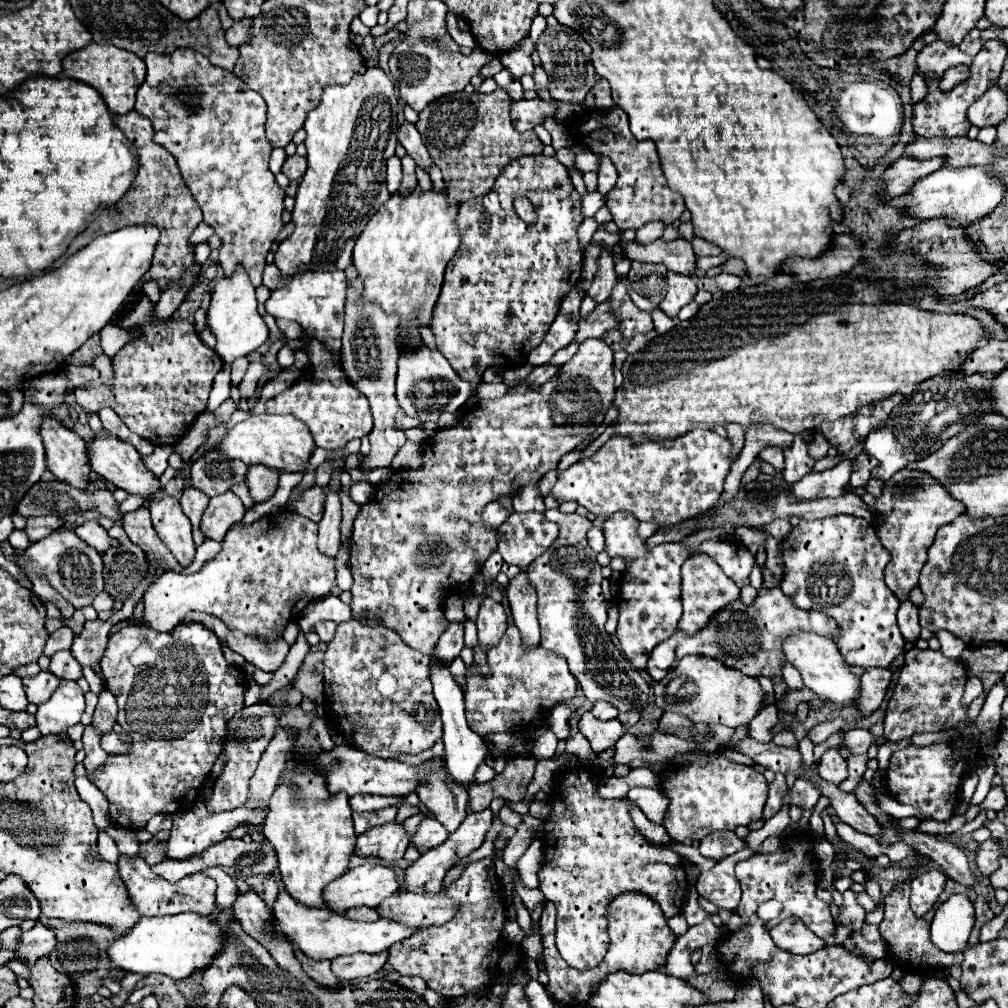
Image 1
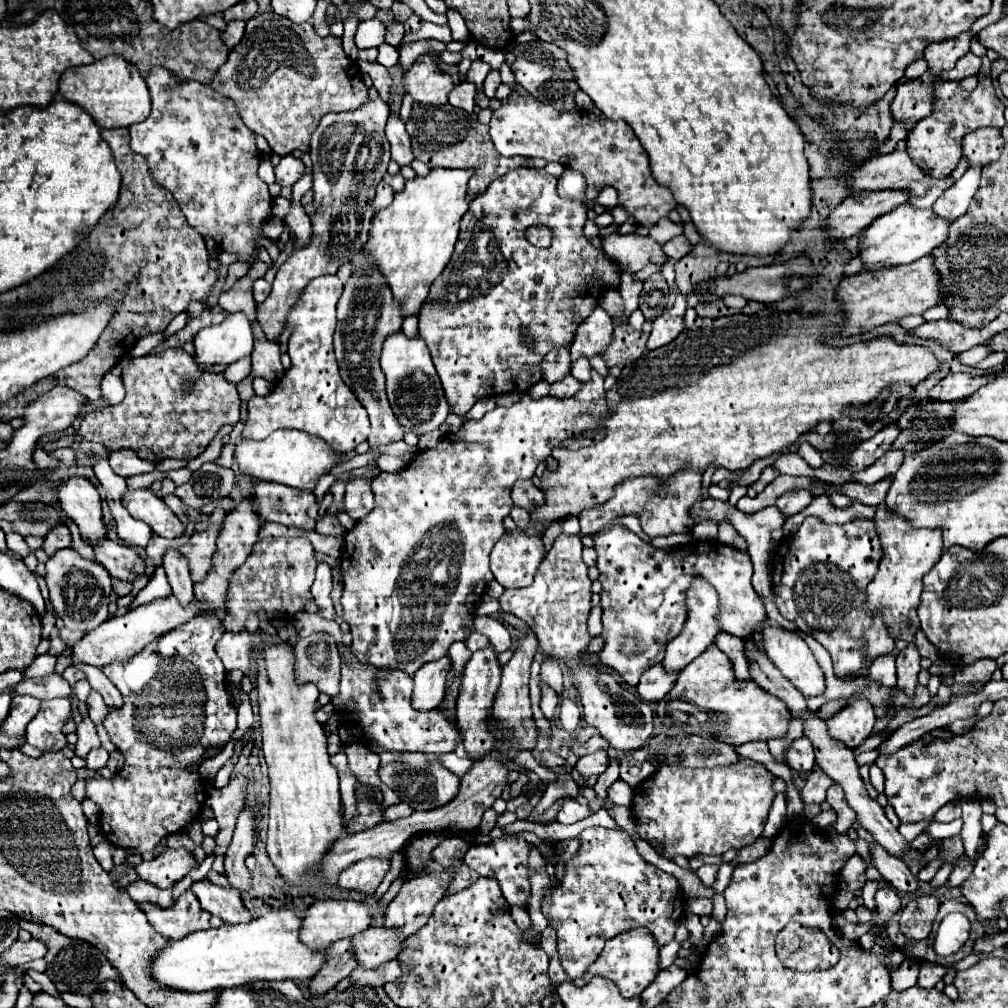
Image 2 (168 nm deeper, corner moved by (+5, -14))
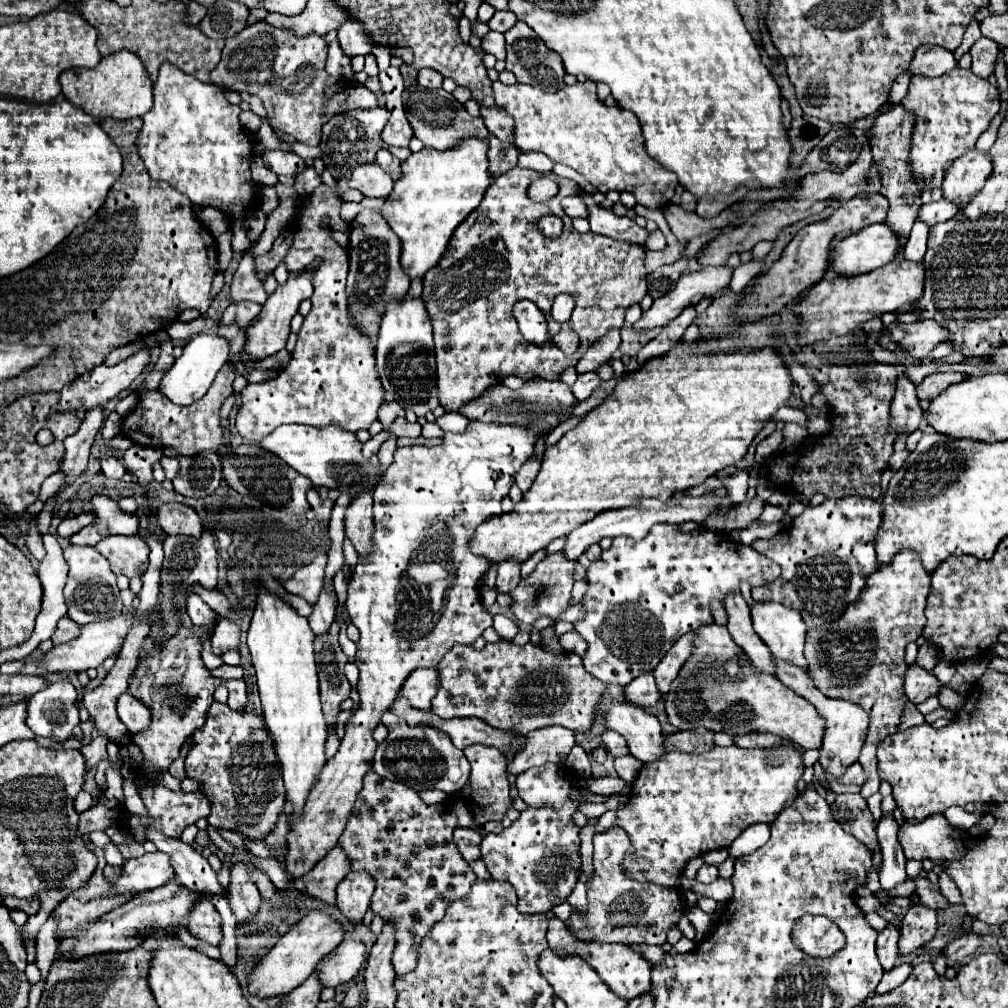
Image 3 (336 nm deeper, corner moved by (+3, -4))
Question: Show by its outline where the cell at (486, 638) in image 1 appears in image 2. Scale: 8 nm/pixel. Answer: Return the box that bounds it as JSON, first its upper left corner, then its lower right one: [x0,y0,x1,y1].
[456,646,500,760]

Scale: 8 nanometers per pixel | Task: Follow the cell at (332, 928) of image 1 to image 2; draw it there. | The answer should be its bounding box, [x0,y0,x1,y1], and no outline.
[152,910,326,992]

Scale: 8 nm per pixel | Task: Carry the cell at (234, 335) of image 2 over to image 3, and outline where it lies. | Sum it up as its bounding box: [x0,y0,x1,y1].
[160,332,230,406]

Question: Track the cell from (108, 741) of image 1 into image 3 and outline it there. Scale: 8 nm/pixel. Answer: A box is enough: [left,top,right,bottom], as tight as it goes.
[80,736,108,768]

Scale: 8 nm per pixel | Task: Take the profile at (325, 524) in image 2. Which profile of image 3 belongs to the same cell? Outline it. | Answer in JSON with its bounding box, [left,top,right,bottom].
[282,552,326,604]

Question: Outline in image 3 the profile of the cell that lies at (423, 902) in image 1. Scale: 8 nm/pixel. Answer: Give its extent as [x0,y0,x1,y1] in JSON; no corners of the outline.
[316,940,368,986]

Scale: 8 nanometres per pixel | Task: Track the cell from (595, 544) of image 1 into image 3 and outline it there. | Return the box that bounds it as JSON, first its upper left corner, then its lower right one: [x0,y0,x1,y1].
[578,544,602,568]

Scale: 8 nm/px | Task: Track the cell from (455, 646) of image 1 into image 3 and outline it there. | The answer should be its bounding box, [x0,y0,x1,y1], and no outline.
[400,666,440,710]

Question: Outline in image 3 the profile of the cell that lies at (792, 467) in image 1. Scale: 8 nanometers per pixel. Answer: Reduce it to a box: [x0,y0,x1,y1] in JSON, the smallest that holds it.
[760,504,784,522]

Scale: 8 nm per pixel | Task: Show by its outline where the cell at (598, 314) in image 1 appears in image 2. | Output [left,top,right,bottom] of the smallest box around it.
[614,274,642,324]

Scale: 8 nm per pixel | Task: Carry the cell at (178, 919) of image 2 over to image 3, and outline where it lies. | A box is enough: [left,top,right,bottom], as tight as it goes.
[188,898,222,946]

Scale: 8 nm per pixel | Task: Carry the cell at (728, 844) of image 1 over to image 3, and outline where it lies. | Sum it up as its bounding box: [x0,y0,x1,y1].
[696,864,718,882]

